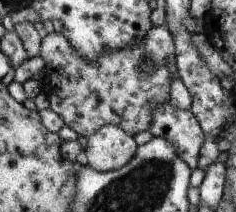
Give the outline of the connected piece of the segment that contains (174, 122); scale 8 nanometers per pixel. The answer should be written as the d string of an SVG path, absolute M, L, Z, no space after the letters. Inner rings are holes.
M169 100L165 101L155 108L149 129L154 136L167 138L175 146L176 153L192 170L198 168L206 134L190 109L173 108Z

